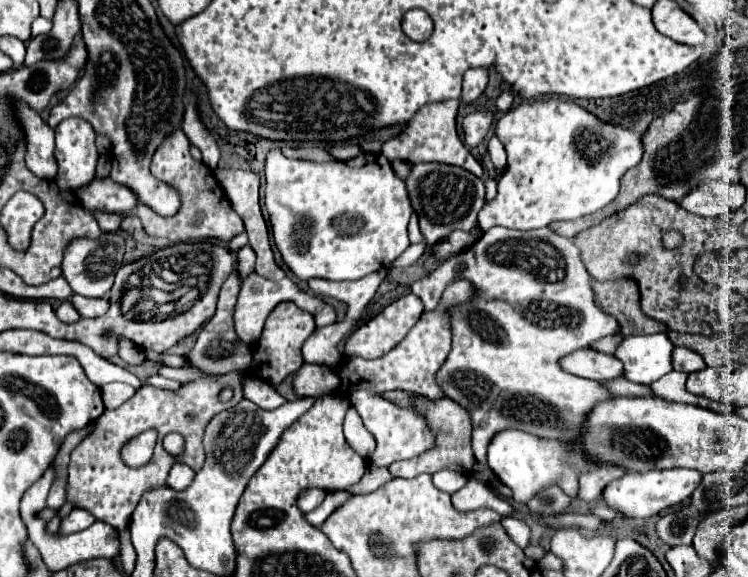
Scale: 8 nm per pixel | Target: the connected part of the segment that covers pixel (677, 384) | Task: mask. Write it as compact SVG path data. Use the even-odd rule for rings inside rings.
M670 372L670 374L655 381L651 385L651 389L655 396L670 402L696 404L702 408L714 408L718 412L730 412L730 406L726 406L726 404L716 404L716 402L706 400L702 396L690 394L686 390L686 378L688 378L688 374L684 374L684 372Z

